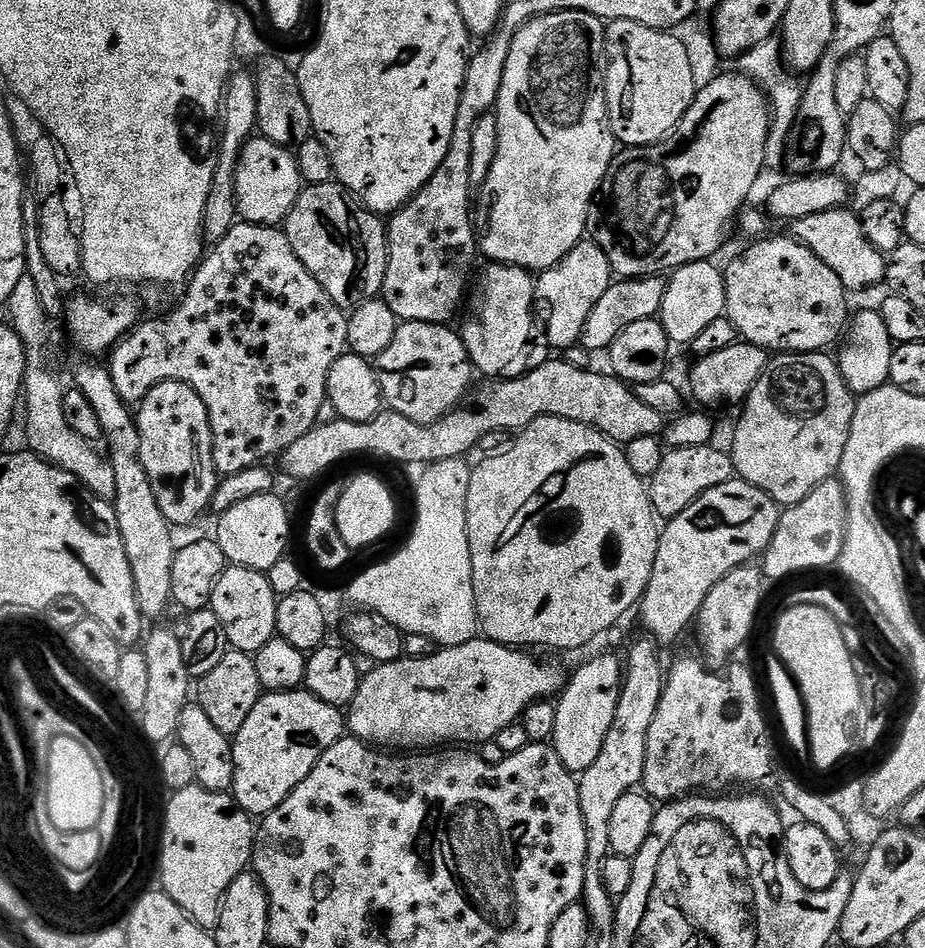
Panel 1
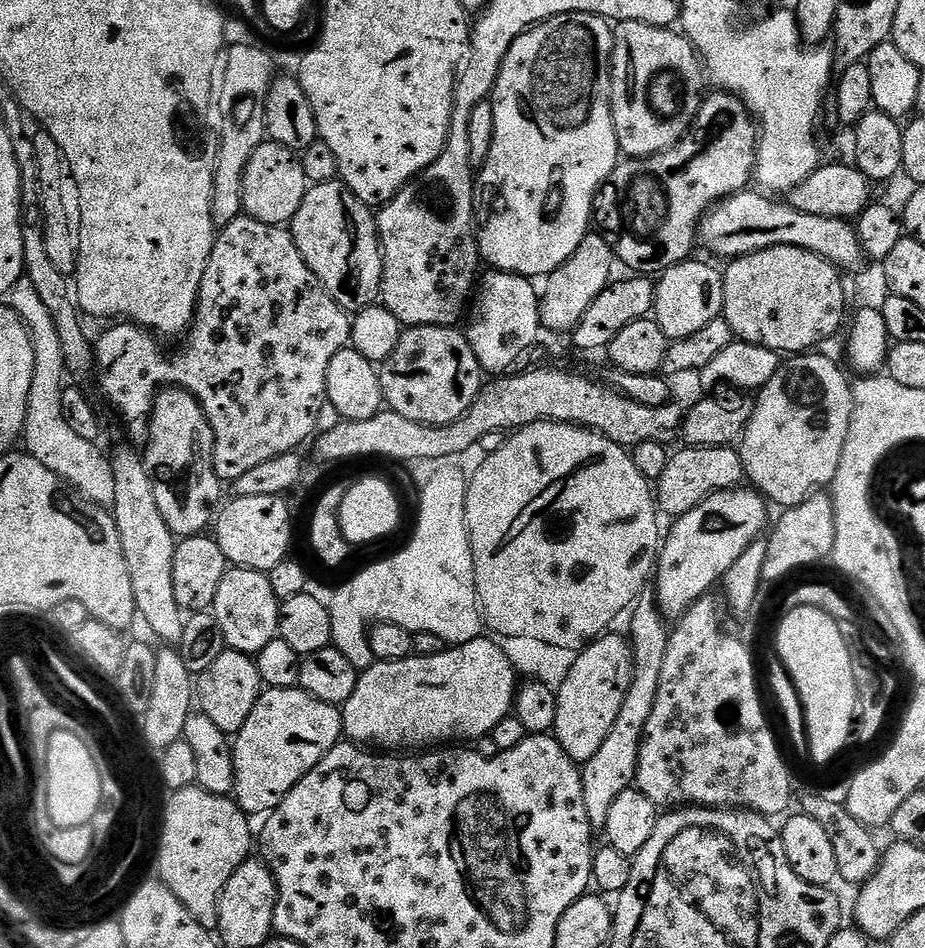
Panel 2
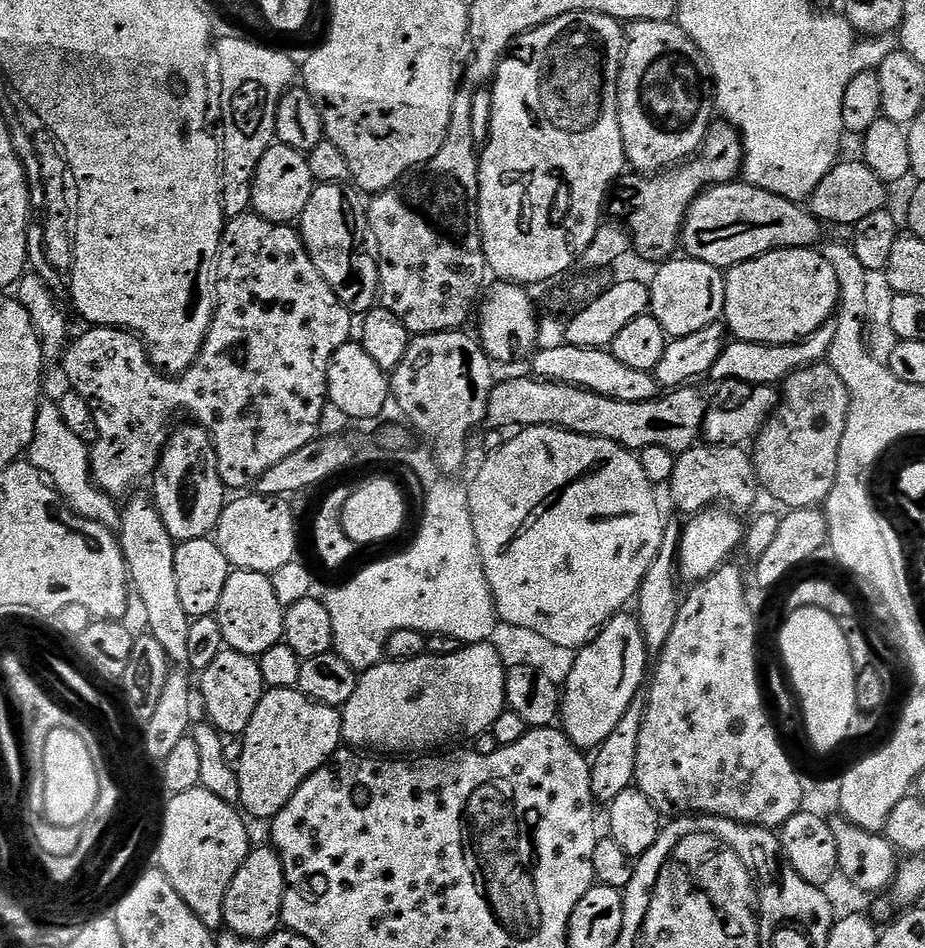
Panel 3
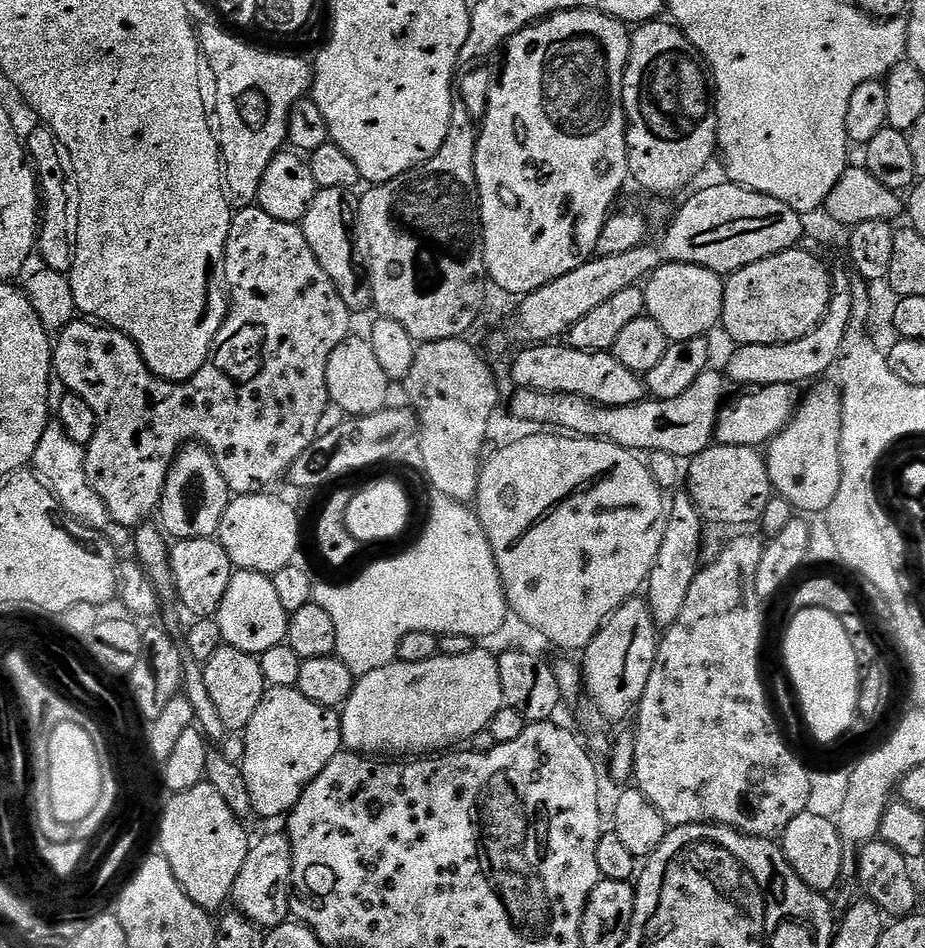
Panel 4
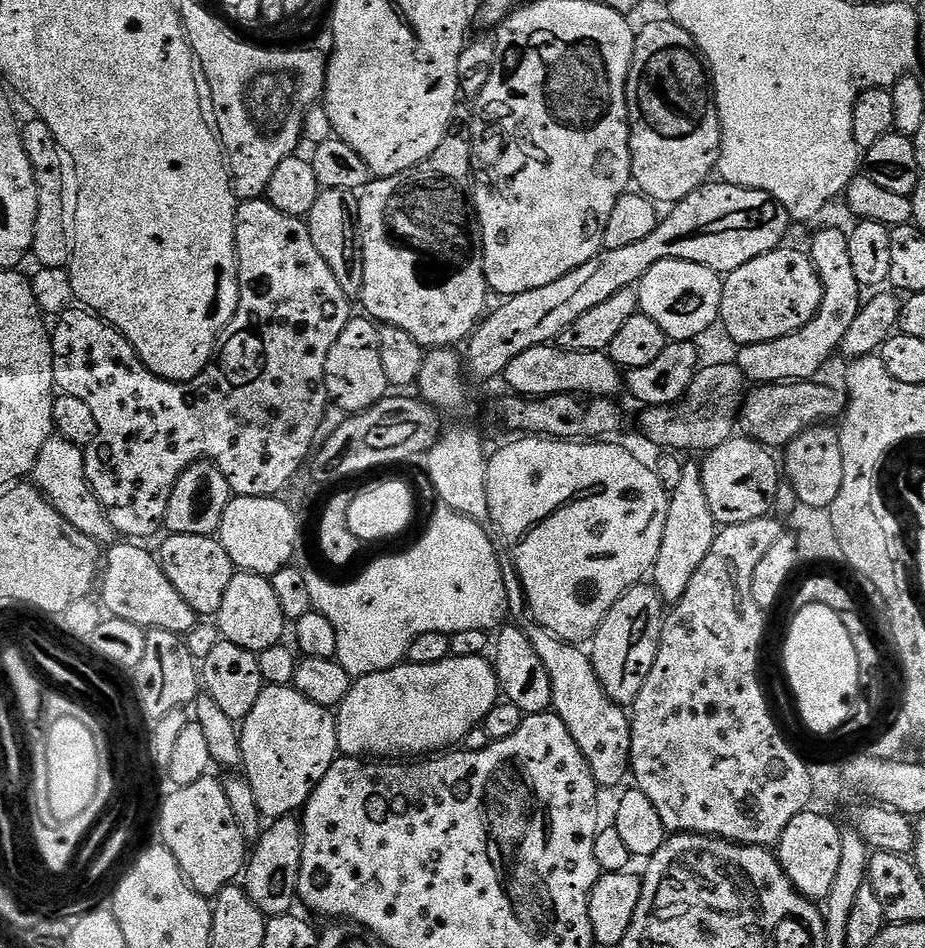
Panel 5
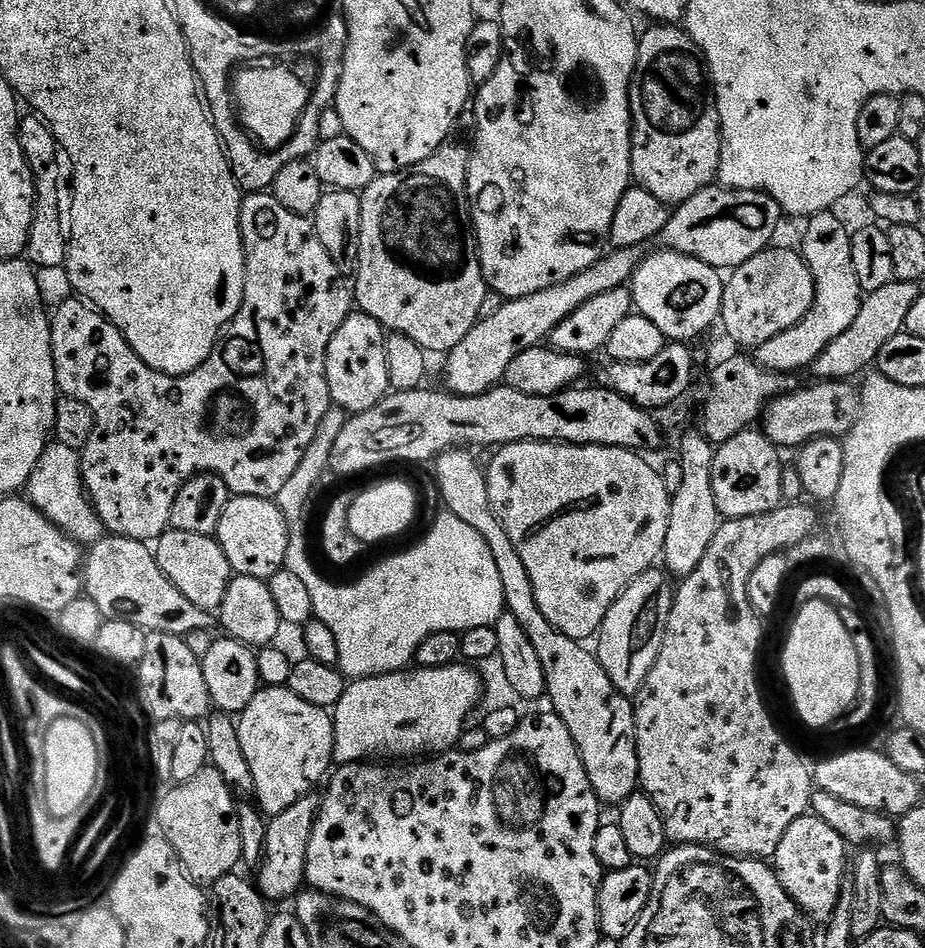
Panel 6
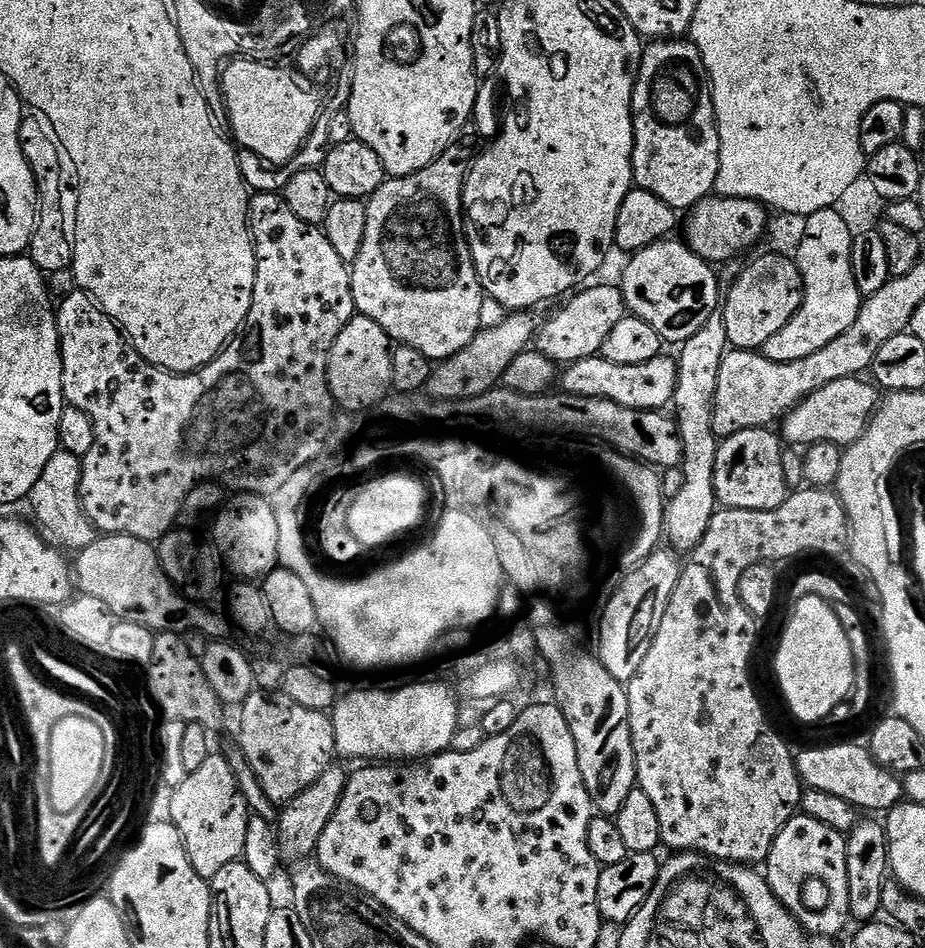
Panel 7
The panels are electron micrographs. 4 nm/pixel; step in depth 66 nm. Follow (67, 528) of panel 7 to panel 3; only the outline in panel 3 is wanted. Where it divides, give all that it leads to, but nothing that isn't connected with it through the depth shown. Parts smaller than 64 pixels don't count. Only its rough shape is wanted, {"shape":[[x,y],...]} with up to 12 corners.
{"shape":[[41,403],[27,459],[80,516],[120,527],[89,441]]}

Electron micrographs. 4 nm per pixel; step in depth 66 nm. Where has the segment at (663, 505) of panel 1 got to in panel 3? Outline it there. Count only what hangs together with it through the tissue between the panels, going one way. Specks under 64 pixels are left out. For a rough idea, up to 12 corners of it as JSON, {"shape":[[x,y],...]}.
{"shape":[[697,446],[672,468],[687,514],[756,504],[756,465],[743,447]]}

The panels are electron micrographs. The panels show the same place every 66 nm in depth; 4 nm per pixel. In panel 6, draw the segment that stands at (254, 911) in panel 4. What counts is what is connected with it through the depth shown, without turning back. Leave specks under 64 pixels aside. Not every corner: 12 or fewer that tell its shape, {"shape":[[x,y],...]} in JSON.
{"shape":[[303,796],[267,821],[254,883],[265,901],[305,887],[321,797]]}

